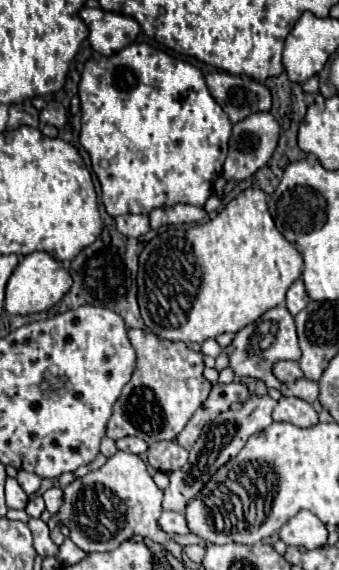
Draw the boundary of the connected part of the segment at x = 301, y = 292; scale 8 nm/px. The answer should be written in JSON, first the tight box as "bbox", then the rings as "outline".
{"bbox":[286,278,308,314],"outline":[[[298,278],[292,286],[290,286],[290,290],[288,290],[288,294],[286,294],[286,308],[290,310],[290,314],[298,314],[306,304],[308,304],[308,294],[306,294],[306,290],[304,290],[304,284],[302,284],[302,280]]]}

